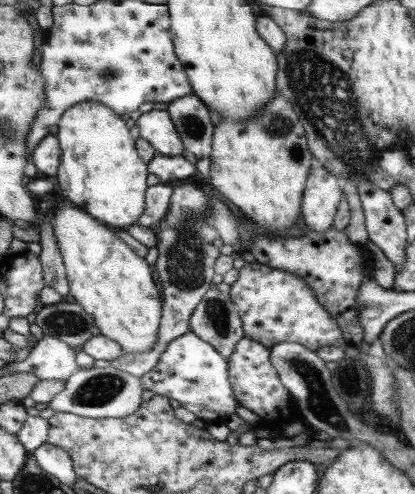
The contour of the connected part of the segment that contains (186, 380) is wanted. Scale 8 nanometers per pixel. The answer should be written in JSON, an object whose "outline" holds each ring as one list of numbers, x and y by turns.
{"outline":[[191,330,175,339,161,355,155,368,142,375,141,380,144,390,152,390,155,395,177,400,182,408,190,410,196,418,206,423,216,422,226,414,230,416,238,408,230,381,230,362]]}

